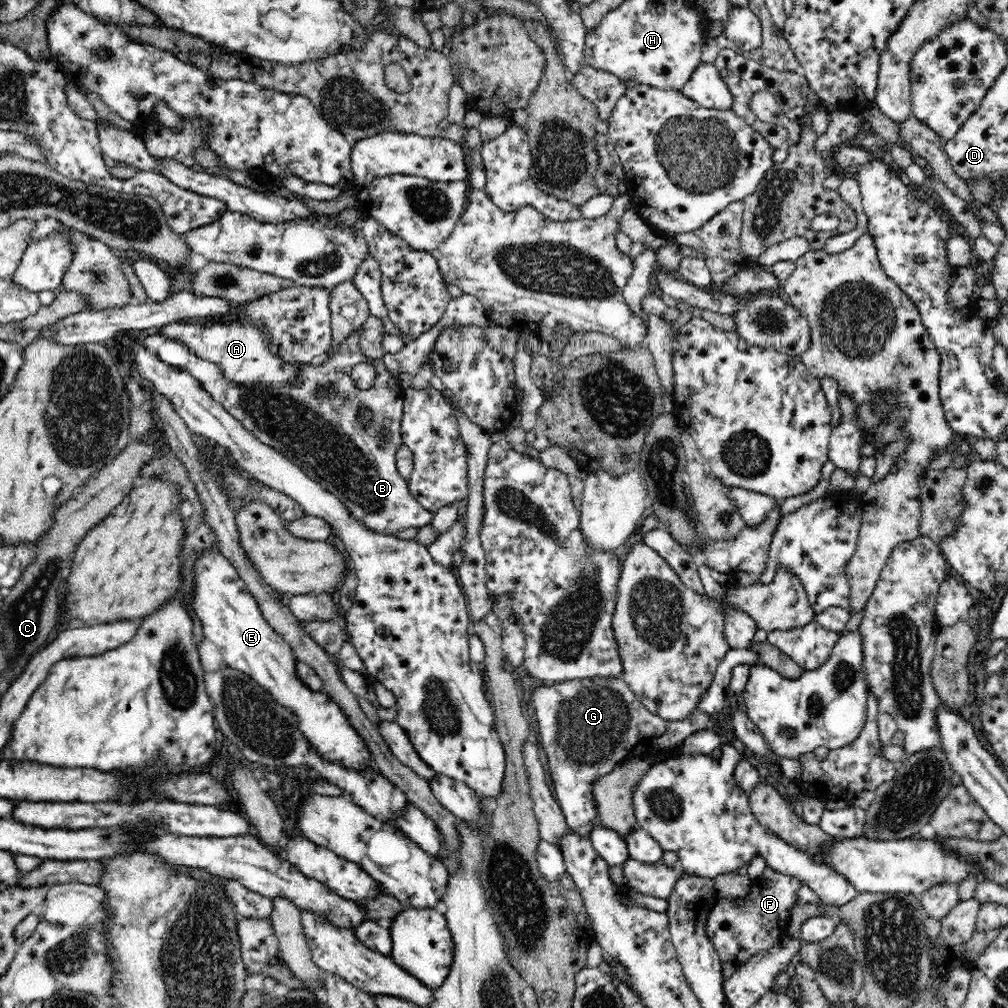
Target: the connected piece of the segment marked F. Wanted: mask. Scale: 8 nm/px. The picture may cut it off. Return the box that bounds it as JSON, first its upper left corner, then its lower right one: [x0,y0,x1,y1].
[705,866,802,981]

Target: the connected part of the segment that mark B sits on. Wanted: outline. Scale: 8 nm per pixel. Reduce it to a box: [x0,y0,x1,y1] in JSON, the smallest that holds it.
[139,328,435,536]

